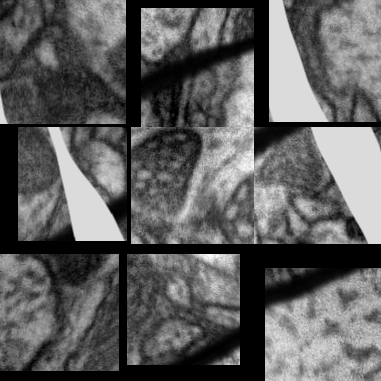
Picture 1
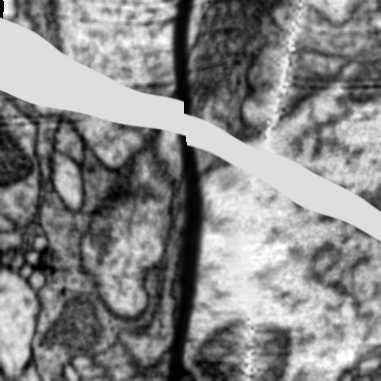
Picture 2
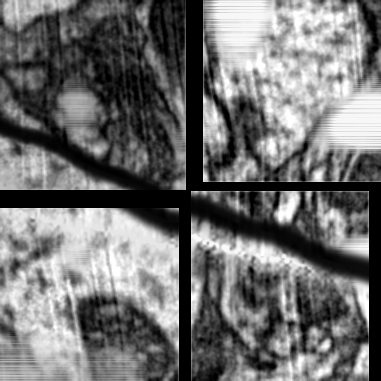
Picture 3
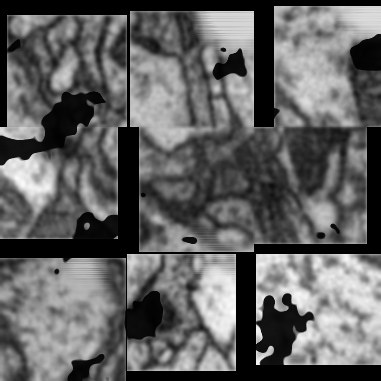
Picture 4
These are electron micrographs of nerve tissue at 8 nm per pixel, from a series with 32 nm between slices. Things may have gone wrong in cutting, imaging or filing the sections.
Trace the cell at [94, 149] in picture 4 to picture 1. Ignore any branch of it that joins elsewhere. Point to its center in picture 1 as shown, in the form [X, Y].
[288, 156]

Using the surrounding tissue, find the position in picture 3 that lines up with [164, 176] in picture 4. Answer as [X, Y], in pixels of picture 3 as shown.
[14, 61]

